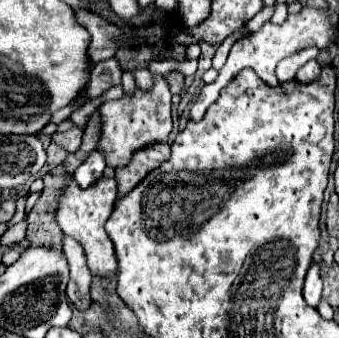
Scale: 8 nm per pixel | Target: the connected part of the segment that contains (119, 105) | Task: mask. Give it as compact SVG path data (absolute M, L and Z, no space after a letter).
M153 74L153 88L149 92L141 92L135 88L133 94L123 94L119 100L111 100L101 104L101 140L99 146L105 152L107 166L119 168L127 166L133 152L145 148L151 142L165 142L171 132L171 92L169 84L165 84L163 74Z

